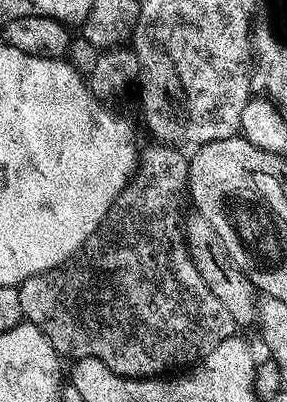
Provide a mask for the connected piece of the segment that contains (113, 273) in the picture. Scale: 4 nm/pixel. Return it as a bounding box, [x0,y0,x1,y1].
[18,143,237,377]

